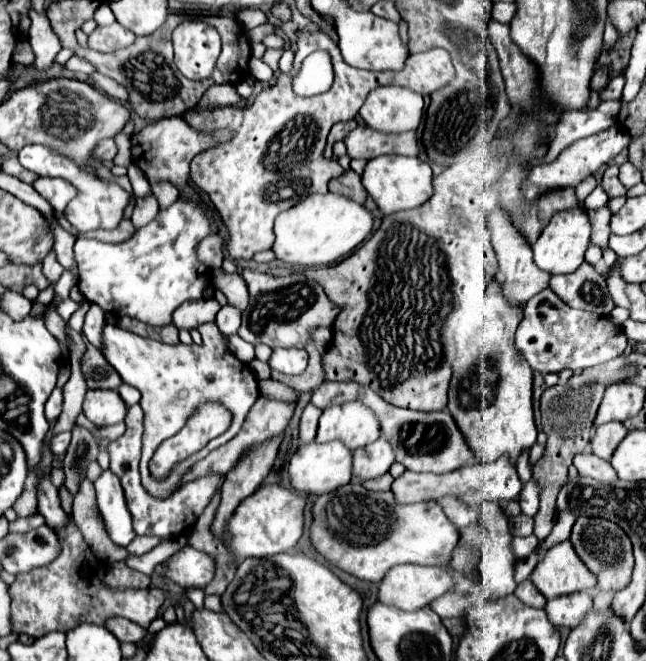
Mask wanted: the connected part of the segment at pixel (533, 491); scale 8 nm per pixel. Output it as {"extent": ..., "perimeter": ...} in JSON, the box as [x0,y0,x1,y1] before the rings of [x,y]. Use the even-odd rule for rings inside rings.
{"extent":[519,479,543,517],"perimeter":[[[529,479],[527,485],[523,487],[521,491],[521,497],[519,497],[519,505],[521,505],[521,513],[533,517],[537,513],[537,507],[539,507],[539,495],[541,495],[543,487],[537,483],[537,479]]]}

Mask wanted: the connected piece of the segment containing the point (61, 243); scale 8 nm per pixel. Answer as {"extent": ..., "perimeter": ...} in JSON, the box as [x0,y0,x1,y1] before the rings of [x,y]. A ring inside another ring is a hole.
{"extent":[46,216,75,269],"perimeter":[[[46,216],[49,227],[55,235],[55,253],[57,253],[57,261],[69,269],[69,265],[75,265],[75,257],[73,257],[73,243],[75,243],[75,237],[71,233],[67,233],[65,229],[59,227],[59,223],[55,221],[55,217]]]}

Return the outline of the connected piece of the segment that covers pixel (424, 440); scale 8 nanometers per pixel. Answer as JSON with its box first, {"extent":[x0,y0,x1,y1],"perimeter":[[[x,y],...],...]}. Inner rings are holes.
{"extent":[311,381,475,473],"perimeter":[[[325,381],[325,383],[321,383],[313,391],[311,403],[319,409],[325,409],[329,405],[355,401],[355,399],[369,405],[377,413],[377,417],[381,421],[381,435],[385,435],[385,439],[391,441],[393,451],[395,451],[395,461],[403,463],[407,469],[429,471],[429,473],[449,473],[449,471],[455,471],[455,469],[475,461],[473,449],[469,447],[465,435],[459,431],[457,423],[453,421],[453,417],[447,409],[423,413],[423,411],[395,407],[395,405],[383,401],[367,385],[353,383],[353,381]]]}

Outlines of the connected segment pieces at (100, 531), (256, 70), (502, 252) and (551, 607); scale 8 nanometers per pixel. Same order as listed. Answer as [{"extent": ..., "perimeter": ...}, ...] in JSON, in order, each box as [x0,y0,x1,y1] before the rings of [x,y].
[{"extent":[73,481,125,563],"perimeter":[[[83,481],[79,493],[73,501],[73,521],[81,529],[87,545],[91,547],[93,555],[105,563],[115,563],[125,559],[125,551],[113,541],[109,541],[109,535],[105,533],[105,525],[101,523],[101,513],[95,503],[95,487],[91,481]]]},{"extent":[249,59,273,83],"perimeter":[[[251,59],[251,61],[249,61],[249,73],[251,73],[257,81],[263,81],[263,83],[267,83],[267,81],[273,77],[273,71],[271,71],[261,59]]]},{"extent":[489,209,549,305],"perimeter":[[[495,209],[489,215],[489,225],[491,225],[491,237],[493,237],[493,249],[497,251],[497,261],[499,261],[499,273],[503,275],[503,289],[505,289],[505,297],[509,299],[509,303],[513,305],[523,305],[525,301],[529,301],[529,297],[533,297],[535,293],[543,291],[545,287],[549,287],[549,273],[537,269],[537,265],[533,263],[533,253],[529,243],[523,239],[523,235],[513,227],[511,219],[501,211]]]},{"extent":[545,593,593,629],"perimeter":[[[573,593],[571,597],[559,597],[547,601],[545,611],[555,627],[575,629],[593,609],[593,599],[589,593]]]}]

